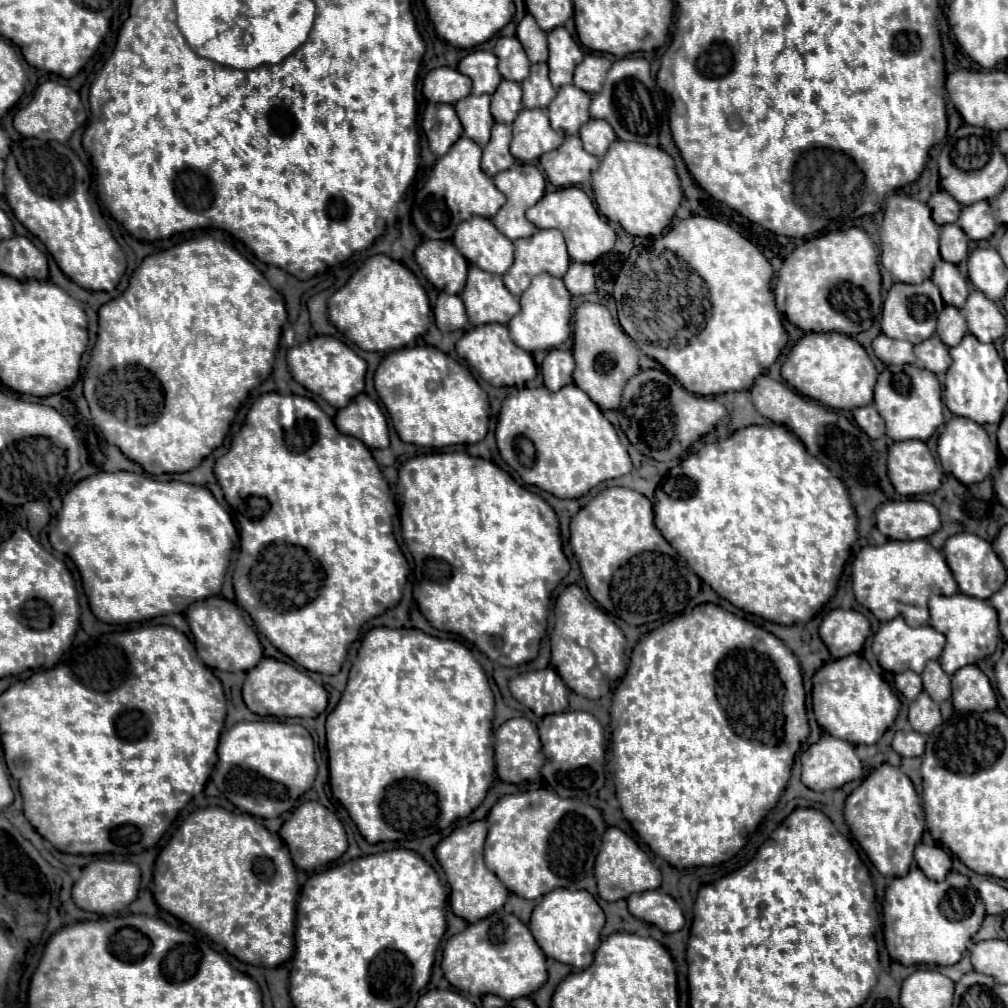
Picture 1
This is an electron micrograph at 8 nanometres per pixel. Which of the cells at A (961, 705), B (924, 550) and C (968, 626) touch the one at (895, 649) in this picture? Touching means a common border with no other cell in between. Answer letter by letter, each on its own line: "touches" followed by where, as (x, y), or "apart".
A: apart
B: touches (905, 621)
C: touches (943, 636)

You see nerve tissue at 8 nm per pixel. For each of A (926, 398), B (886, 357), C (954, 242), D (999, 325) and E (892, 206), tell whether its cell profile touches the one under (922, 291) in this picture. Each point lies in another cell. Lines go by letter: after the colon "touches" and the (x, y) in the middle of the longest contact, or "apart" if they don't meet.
A: apart
B: touches (897, 338)
C: apart
D: apart
E: touches (910, 283)

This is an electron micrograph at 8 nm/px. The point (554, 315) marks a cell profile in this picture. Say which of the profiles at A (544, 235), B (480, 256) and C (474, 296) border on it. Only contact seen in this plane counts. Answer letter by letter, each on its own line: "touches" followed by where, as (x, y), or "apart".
A: touches (538, 274)
B: apart
C: touches (517, 313)

